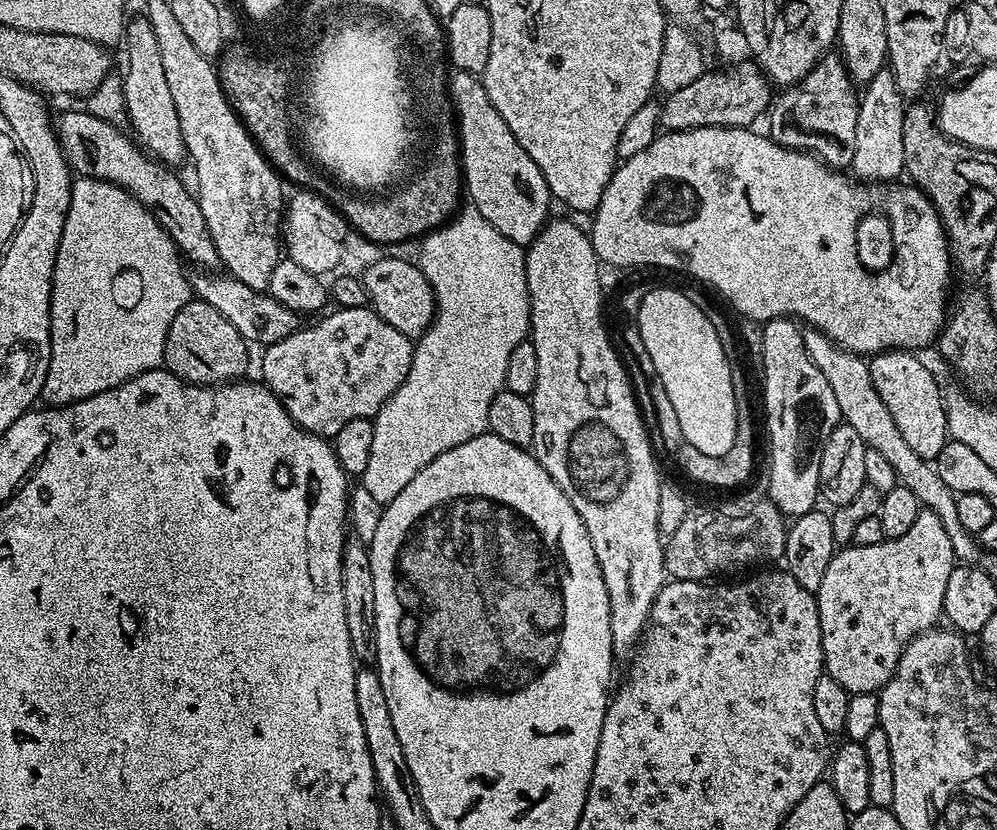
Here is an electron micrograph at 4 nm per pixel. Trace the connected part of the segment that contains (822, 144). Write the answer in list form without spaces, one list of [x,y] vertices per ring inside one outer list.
[[[836,54],[821,56],[804,79],[787,85],[781,92],[784,93],[773,99],[766,113],[766,132],[773,142],[783,148],[807,150],[829,166],[851,165],[860,102],[857,85],[843,59]]]

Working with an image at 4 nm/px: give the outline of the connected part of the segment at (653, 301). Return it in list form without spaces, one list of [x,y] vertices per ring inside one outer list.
[[[676,288],[647,289],[639,310],[634,314],[634,324],[640,329],[646,354],[650,362],[654,362],[654,370],[662,386],[666,386],[666,394],[678,418],[679,435],[683,443],[702,454],[727,454],[732,445],[732,384],[728,384],[728,380],[734,375],[734,364],[724,353],[721,329],[716,329],[711,318],[686,293]]]

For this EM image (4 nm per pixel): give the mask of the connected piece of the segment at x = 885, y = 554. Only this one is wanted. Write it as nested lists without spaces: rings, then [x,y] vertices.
[[[921,510],[914,526],[910,526],[902,538],[886,538],[878,546],[841,547],[830,566],[826,566],[822,586],[814,594],[820,615],[825,673],[842,682],[849,694],[879,693],[895,674],[904,645],[929,628],[937,627],[944,610],[946,582],[957,563],[950,538],[942,522],[938,522],[938,514],[927,510]]]

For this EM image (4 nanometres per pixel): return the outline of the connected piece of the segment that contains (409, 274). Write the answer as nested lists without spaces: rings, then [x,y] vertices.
[[[385,255],[362,273],[364,288],[368,292],[370,307],[377,312],[394,330],[409,338],[423,336],[435,319],[436,296],[419,263],[399,260],[396,256]]]

